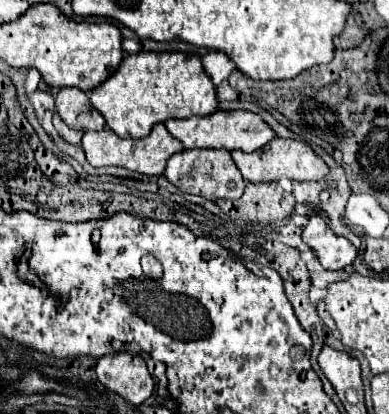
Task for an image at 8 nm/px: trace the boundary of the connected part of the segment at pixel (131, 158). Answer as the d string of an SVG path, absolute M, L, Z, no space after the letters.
M163 123L155 125L155 129L151 131L149 137L143 139L121 139L119 135L115 135L111 129L103 129L103 131L85 131L83 135L83 151L87 155L87 161L93 167L105 167L105 165L119 165L125 167L129 171L137 171L137 173L145 173L145 175L163 175L165 171L165 163L171 155L183 151L181 141L177 141Z

